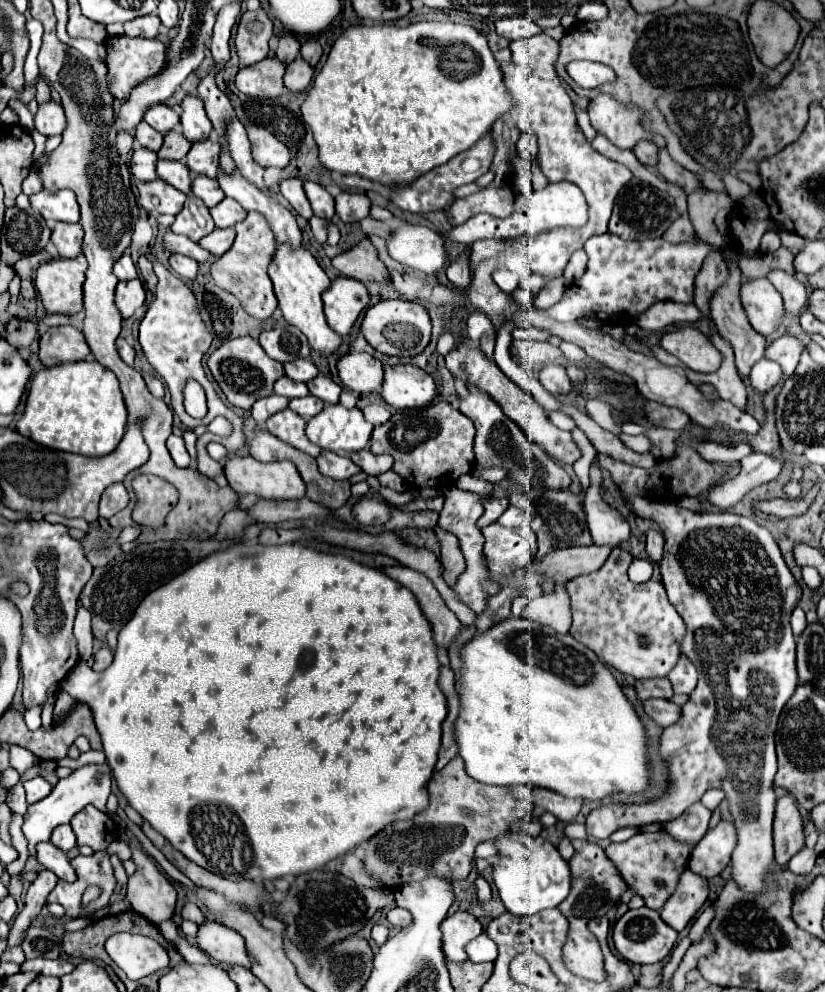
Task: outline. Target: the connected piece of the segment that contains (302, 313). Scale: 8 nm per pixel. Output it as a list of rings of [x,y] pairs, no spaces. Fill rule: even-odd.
[[[278,247],[268,273],[274,283],[278,307],[284,319],[288,321],[288,325],[298,327],[306,335],[310,347],[322,357],[330,357],[332,353],[336,353],[342,343],[342,337],[328,327],[322,311],[322,299],[320,299],[320,295],[330,287],[330,279],[324,273],[324,269],[318,265],[318,261],[312,257],[312,253],[306,251],[304,247],[296,251],[292,251],[292,247]]]

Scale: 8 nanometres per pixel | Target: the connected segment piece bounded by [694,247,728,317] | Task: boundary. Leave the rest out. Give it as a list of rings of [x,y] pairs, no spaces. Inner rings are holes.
[[[712,247],[702,263],[700,273],[696,275],[696,281],[694,281],[694,303],[700,307],[700,311],[706,317],[710,317],[708,299],[724,283],[726,277],[728,277],[728,269],[726,269],[722,251],[718,247]]]

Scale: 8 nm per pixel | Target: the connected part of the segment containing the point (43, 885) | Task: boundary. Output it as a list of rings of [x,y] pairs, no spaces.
[[[42,869],[38,873],[38,877],[30,883],[28,891],[26,891],[26,899],[24,899],[24,907],[22,911],[16,915],[14,919],[14,925],[10,929],[10,935],[8,935],[8,947],[18,947],[24,939],[24,933],[26,929],[32,925],[32,921],[40,915],[44,903],[46,903],[46,897],[48,893],[56,887],[58,883],[58,877],[48,871],[48,869]]]

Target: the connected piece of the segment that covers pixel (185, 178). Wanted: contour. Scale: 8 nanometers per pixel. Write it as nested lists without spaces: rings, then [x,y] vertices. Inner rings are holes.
[[[158,161],[158,177],[176,187],[178,191],[190,195],[192,193],[192,173],[188,171],[184,161]]]

